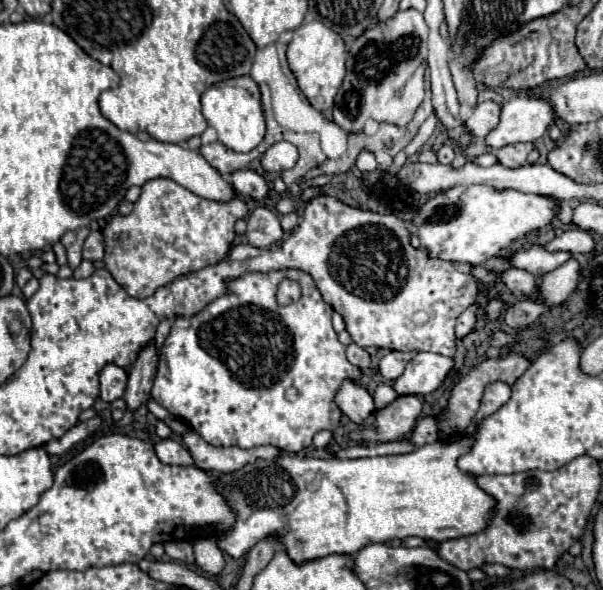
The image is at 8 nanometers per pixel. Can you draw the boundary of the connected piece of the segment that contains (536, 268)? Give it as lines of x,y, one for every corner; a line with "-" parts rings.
533,246
529,250
513,254
511,264
515,268
531,272
537,280
541,280
547,272
553,272
565,260
569,260
569,256
571,256
571,252
547,252
543,246

